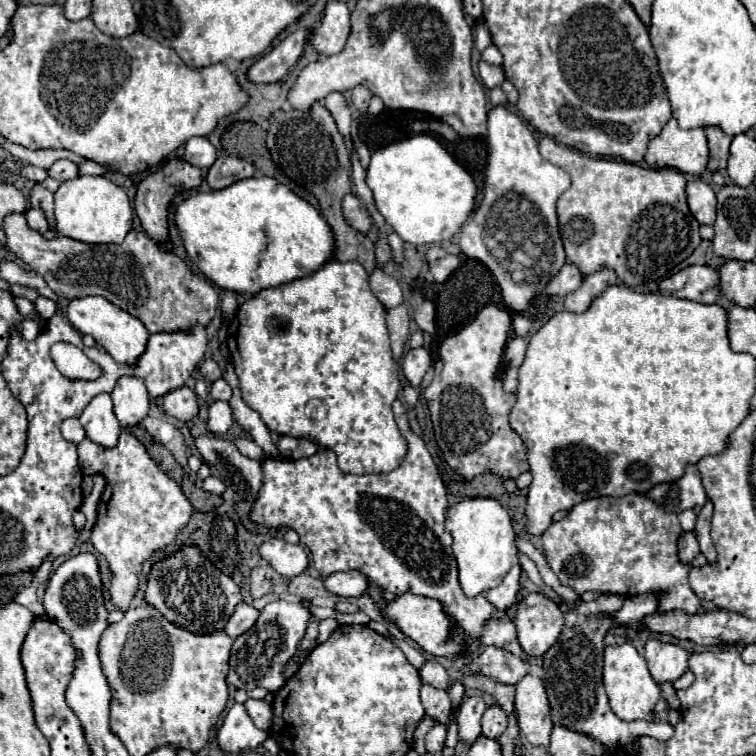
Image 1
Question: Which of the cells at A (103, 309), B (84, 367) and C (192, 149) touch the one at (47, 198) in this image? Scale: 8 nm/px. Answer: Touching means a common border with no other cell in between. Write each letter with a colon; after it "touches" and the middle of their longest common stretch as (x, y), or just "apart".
A: apart
B: apart
C: apart

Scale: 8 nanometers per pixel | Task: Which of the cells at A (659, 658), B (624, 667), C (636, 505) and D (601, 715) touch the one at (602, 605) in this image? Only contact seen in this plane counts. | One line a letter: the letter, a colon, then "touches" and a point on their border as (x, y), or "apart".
A: apart
B: apart
C: touches (613, 593)
D: touches (607, 613)

